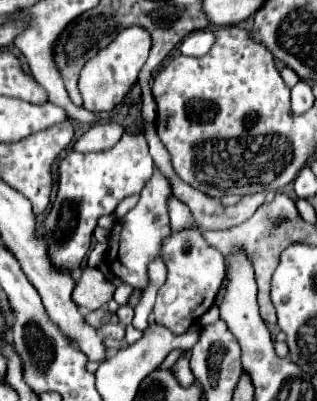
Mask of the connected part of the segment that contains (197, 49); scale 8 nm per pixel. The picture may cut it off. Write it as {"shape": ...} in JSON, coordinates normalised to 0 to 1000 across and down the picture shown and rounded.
{"shape":[[[662,70],[618,75],[618,80],[593,85],[593,90],[574,100],[568,130],[593,140],[644,140],[644,135],[662,125],[669,105],[675,105],[675,80],[669,80]]]}

